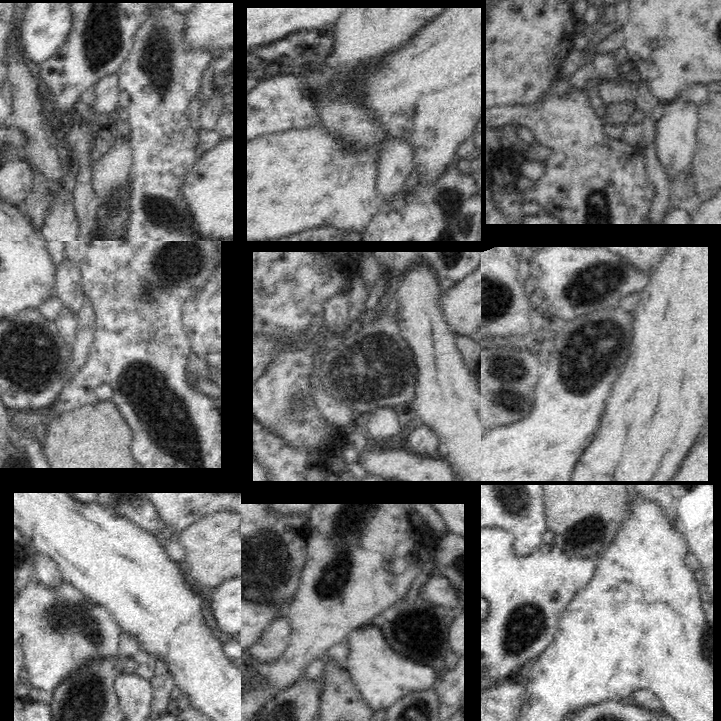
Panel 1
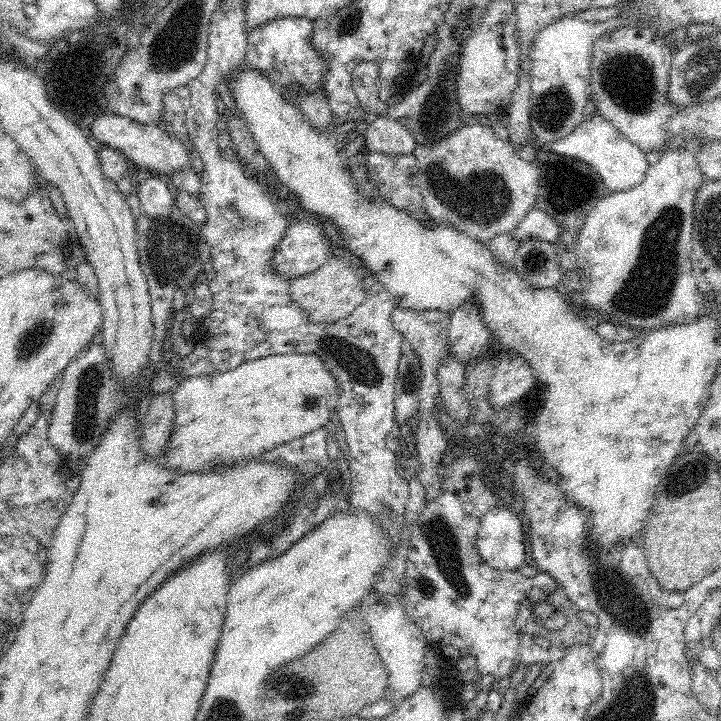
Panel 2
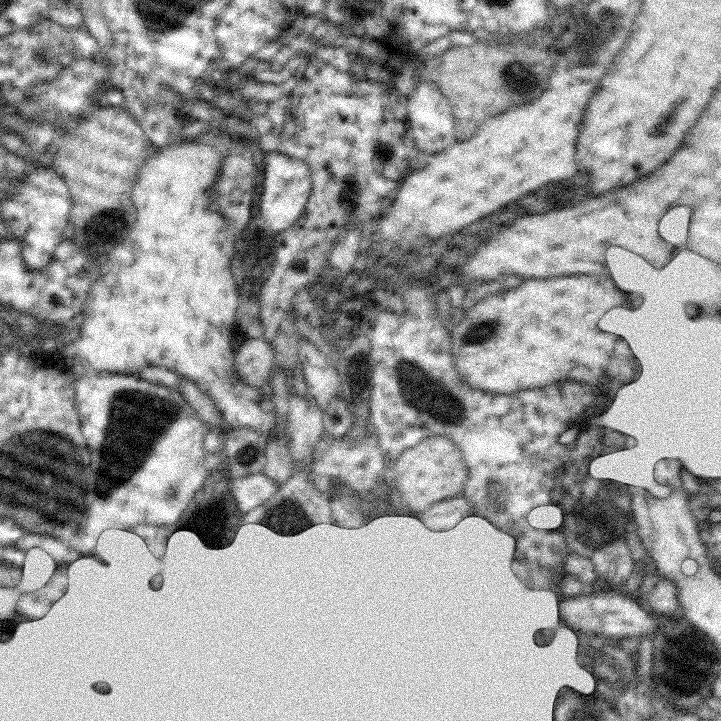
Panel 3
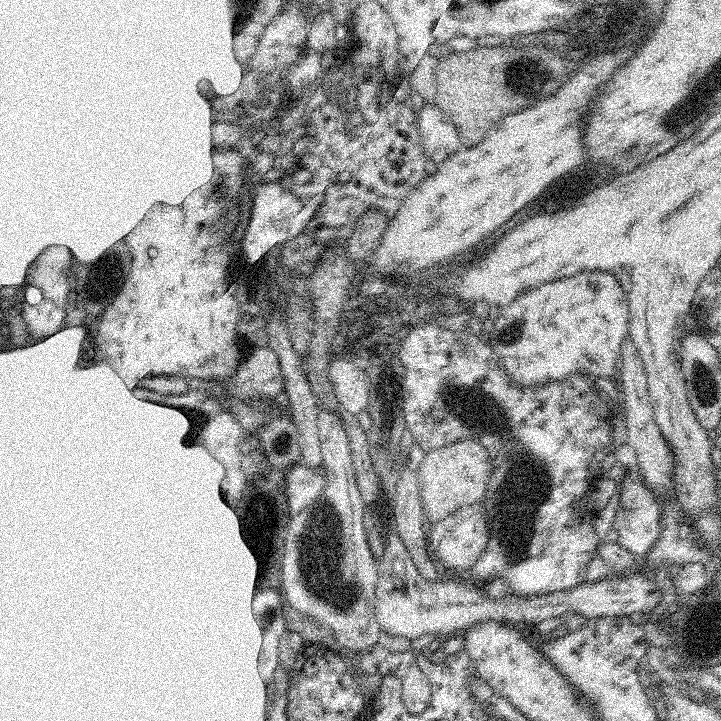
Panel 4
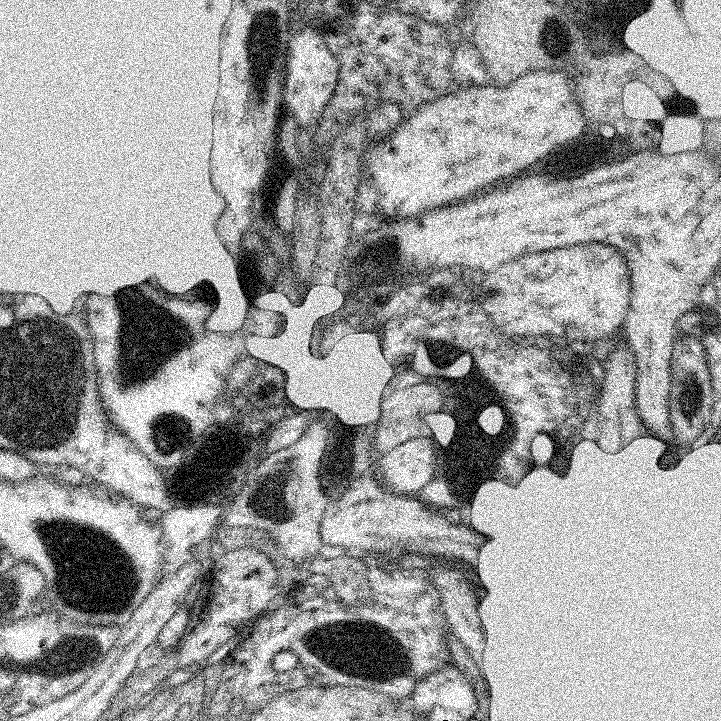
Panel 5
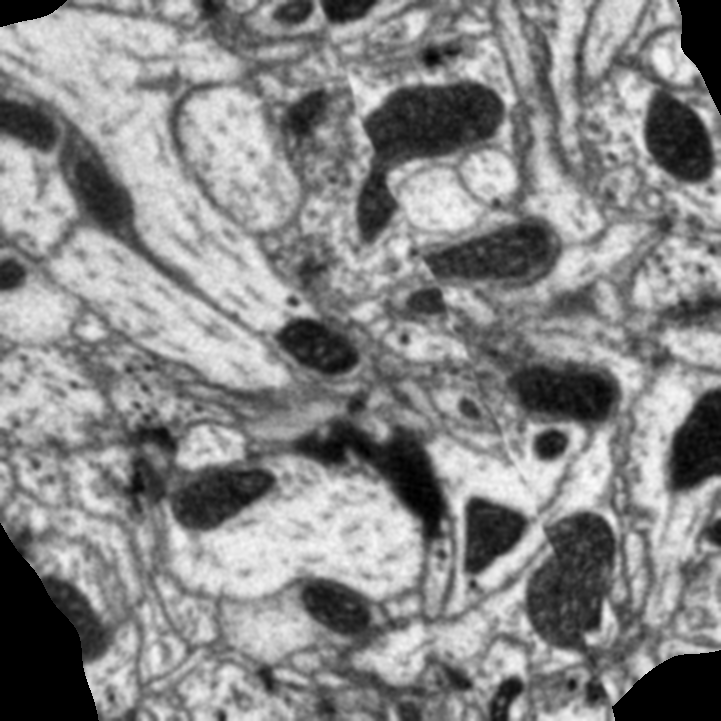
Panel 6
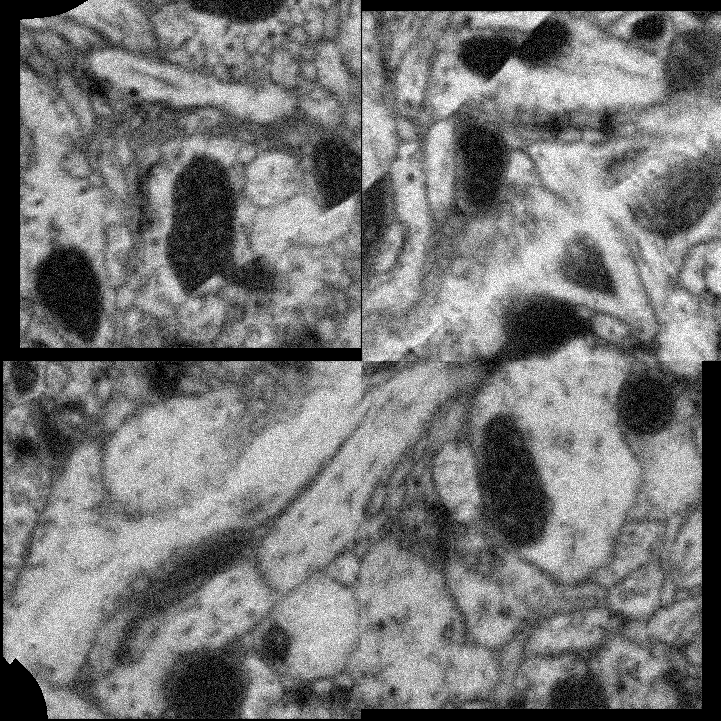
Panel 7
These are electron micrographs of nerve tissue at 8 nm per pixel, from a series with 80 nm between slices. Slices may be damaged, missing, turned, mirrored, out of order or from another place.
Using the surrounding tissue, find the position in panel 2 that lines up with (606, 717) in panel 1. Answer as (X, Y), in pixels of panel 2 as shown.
(650, 309)

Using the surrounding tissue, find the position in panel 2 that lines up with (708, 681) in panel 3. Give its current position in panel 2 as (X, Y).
(53, 70)

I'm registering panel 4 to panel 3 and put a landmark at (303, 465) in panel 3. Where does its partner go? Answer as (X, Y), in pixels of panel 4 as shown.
(337, 461)

